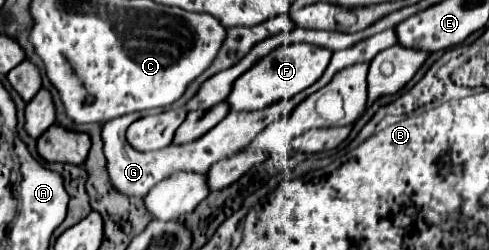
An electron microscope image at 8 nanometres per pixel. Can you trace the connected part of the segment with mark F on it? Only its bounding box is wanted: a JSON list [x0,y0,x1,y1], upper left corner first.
[228,43,332,111]

